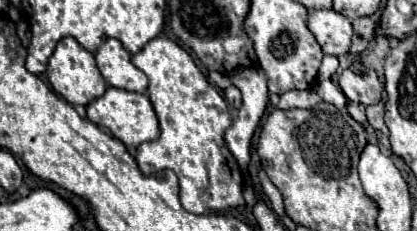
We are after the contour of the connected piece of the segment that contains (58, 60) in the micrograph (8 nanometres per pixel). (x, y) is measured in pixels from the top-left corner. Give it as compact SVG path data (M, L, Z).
M62 37L58 41L56 51L52 53L52 57L48 61L46 75L48 75L52 89L72 105L88 105L92 99L102 97L102 93L108 87L106 79L100 75L100 69L96 67L94 55L90 51L86 51L74 37Z

